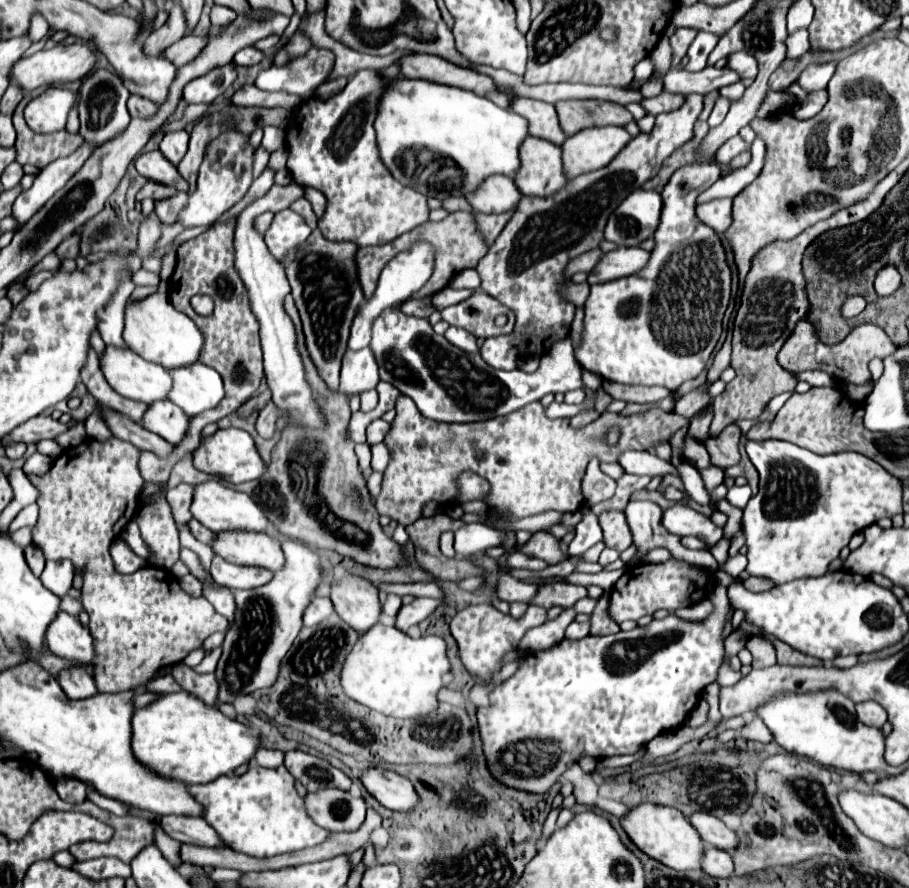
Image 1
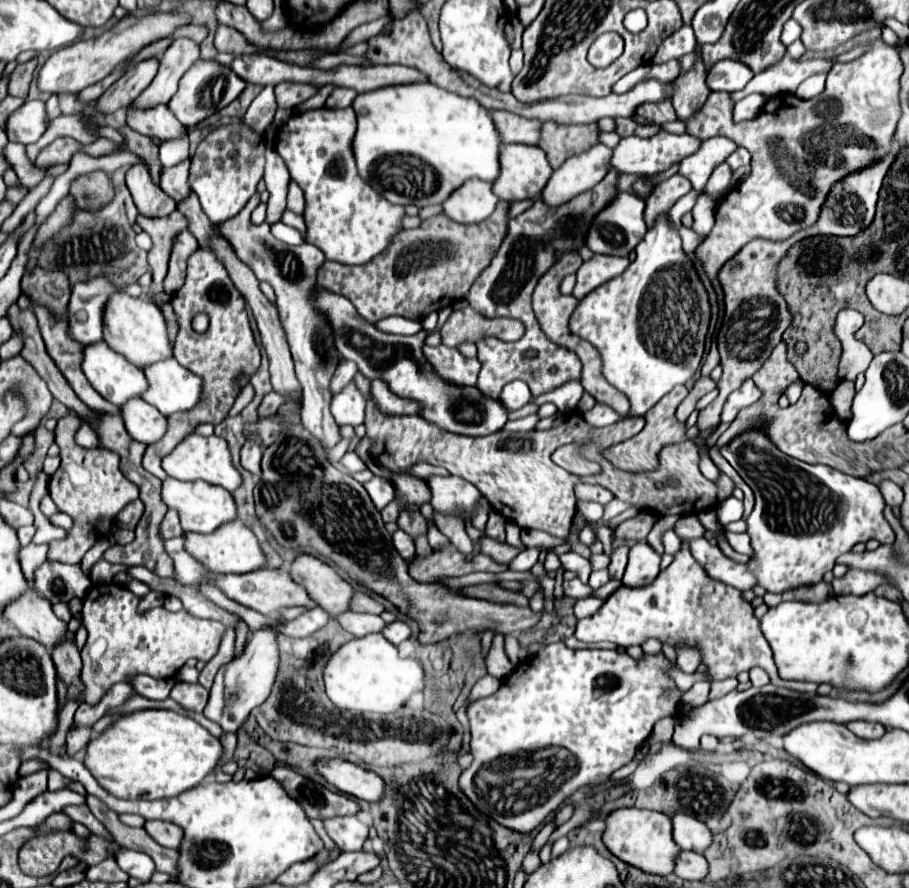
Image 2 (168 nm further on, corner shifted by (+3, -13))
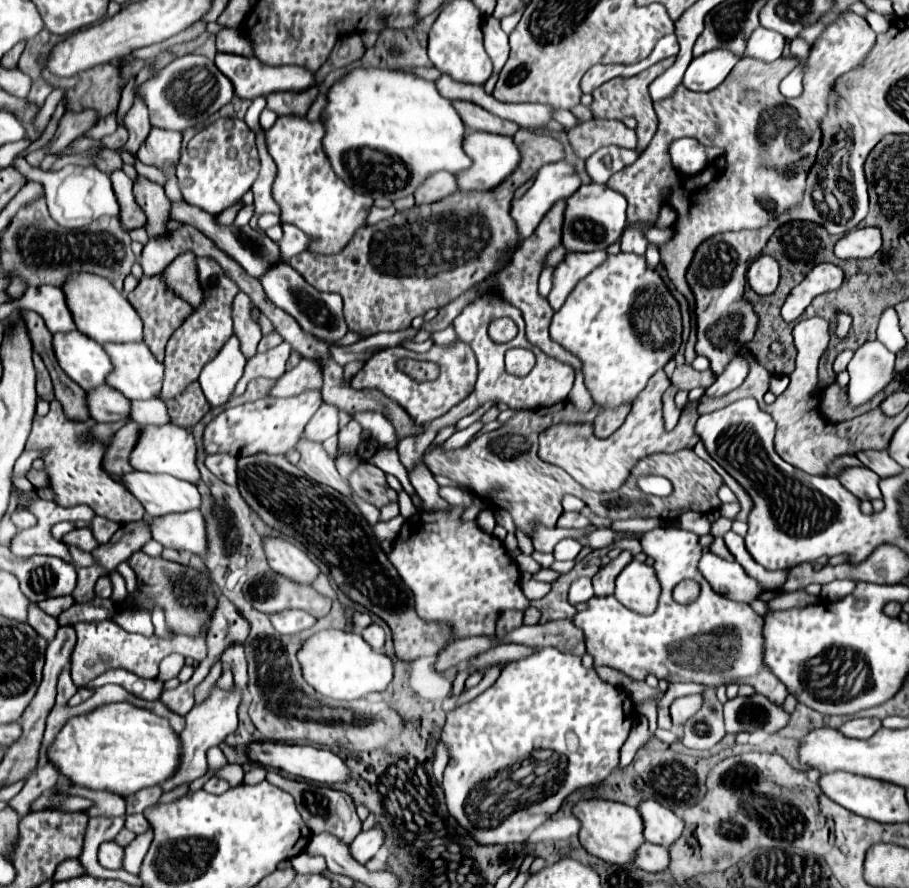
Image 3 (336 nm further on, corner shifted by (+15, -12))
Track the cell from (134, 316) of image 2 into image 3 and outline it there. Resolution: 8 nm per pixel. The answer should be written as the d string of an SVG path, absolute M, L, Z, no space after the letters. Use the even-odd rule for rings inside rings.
M73 272L65 278L65 284L61 286L67 308L73 316L73 322L79 332L87 334L99 344L105 342L141 342L143 340L143 324L133 306L127 302L127 298L109 284L109 280L89 274L89 272Z

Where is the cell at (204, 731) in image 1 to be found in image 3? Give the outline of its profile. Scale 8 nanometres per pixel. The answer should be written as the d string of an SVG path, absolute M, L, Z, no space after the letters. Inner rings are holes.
M121 702L103 704L89 714L69 718L47 748L47 758L77 786L129 796L173 776L181 758L181 744L165 718Z

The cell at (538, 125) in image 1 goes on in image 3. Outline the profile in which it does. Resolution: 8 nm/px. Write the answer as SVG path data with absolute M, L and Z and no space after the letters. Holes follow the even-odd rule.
M453 100L453 108L461 116L467 130L481 130L481 132L491 132L491 134L501 134L501 136L513 136L519 130L517 124L509 120L501 120L499 116L493 116L491 112L483 110L481 106L473 102Z

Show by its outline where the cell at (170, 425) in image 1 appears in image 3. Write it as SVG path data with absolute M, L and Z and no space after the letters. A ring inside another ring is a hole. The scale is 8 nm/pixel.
M107 384L89 390L85 402L89 416L97 422L117 422L121 418L129 418L129 400Z

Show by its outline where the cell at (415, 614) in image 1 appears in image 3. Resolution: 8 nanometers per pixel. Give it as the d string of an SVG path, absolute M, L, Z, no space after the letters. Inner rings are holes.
M377 624L367 626L367 628L361 632L361 636L365 638L365 642L367 642L375 652L381 652L381 650L383 650L383 644L385 644L385 632L381 630L381 626L377 626Z

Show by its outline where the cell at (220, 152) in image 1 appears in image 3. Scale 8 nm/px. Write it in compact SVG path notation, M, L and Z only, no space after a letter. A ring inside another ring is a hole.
M219 118L211 126L203 128L199 134L195 134L189 140L189 144L183 150L181 160L177 164L177 180L179 180L179 188L181 188L185 202L199 206L201 210L205 210L213 216L217 216L221 210L233 206L251 188L253 180L257 178L257 172L259 172L259 154L257 154L257 146L255 146L255 132L239 118Z

